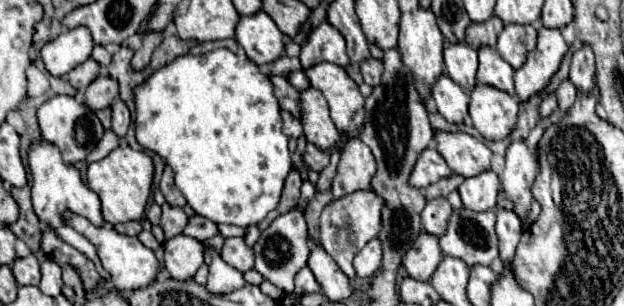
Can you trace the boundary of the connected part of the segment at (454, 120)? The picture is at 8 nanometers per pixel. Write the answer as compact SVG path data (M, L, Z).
M441 74L437 84L433 86L433 98L437 102L439 114L451 122L451 124L461 124L467 116L469 108L469 92L463 90L459 84L449 80L447 74Z

